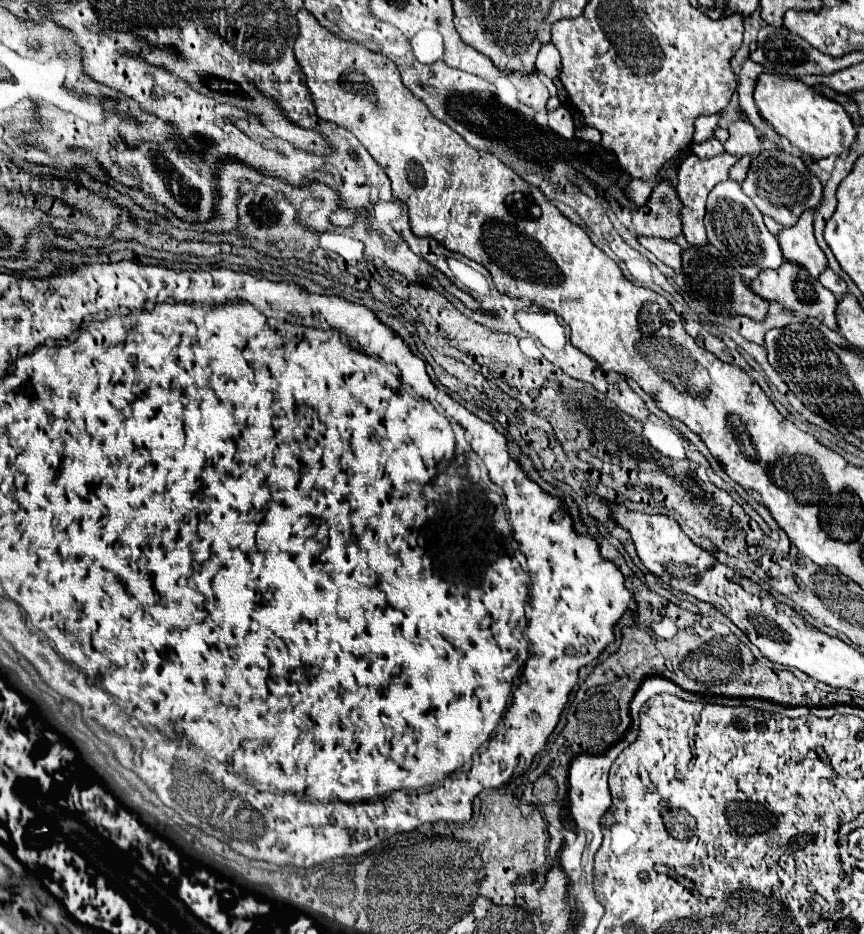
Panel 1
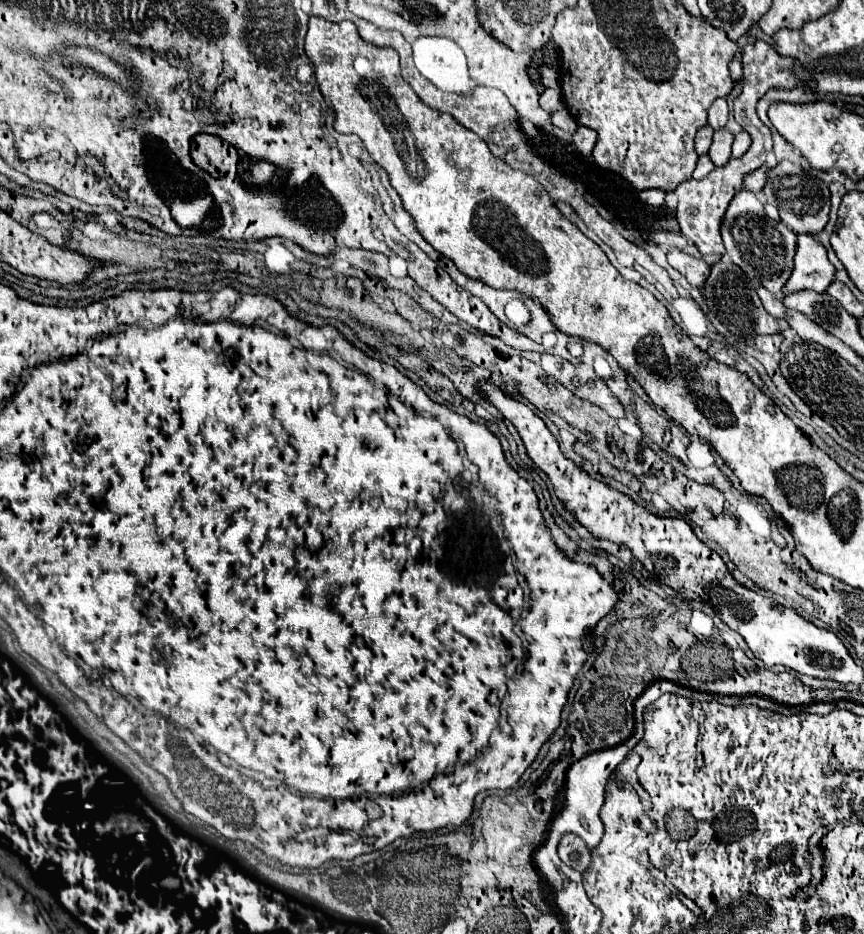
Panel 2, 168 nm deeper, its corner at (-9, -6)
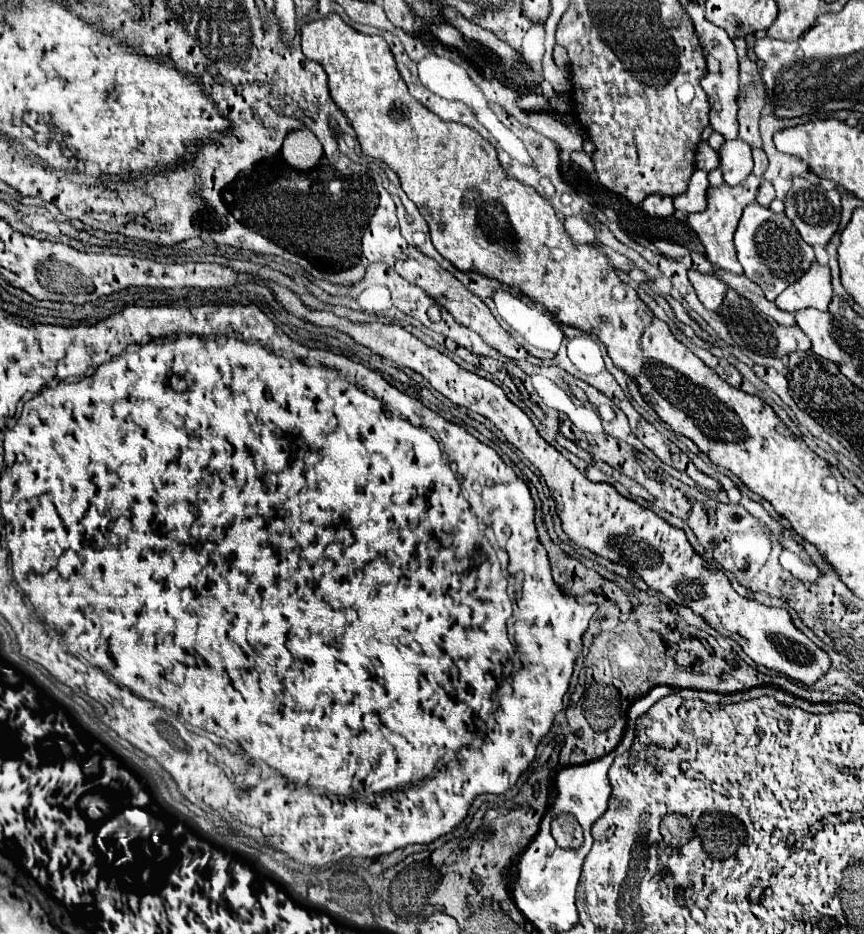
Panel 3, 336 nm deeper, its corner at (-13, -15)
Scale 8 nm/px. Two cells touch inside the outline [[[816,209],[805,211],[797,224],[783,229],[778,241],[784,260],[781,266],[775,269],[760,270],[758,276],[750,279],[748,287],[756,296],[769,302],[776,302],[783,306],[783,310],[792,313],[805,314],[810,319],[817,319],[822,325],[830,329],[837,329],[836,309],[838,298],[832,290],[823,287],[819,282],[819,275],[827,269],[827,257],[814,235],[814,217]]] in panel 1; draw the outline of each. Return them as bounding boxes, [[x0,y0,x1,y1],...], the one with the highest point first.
[[778,211,828,279],[748,259,838,329]]

